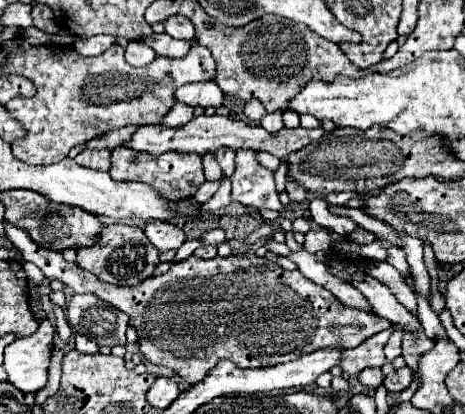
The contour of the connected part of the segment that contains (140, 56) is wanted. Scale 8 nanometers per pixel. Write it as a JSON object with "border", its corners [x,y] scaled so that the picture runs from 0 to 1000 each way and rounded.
{"border":[[[284,97],[275,111],[271,111],[271,145],[288,159],[314,159],[323,155],[340,130],[314,111],[305,97]]]}

